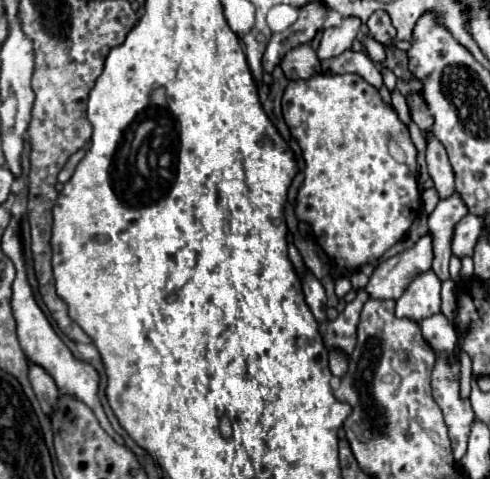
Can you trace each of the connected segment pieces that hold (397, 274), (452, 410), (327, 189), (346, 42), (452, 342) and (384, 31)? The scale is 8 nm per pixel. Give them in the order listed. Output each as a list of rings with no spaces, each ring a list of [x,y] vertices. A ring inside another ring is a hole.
[[[426,233],[412,247],[380,263],[374,269],[374,275],[370,277],[366,291],[374,299],[398,299],[408,289],[410,281],[418,277],[418,273],[432,269],[432,259],[434,249],[430,233]]]
[[[446,355],[436,361],[432,373],[432,395],[444,413],[444,421],[448,425],[448,435],[452,441],[454,459],[460,461],[466,453],[470,425],[474,421],[474,411],[468,399],[460,399],[460,365],[450,365]]]
[[[314,75],[312,79],[308,81],[290,81],[286,91],[284,91],[284,97],[282,97],[282,113],[284,113],[284,119],[292,131],[292,135],[296,137],[296,141],[300,143],[302,147],[302,153],[304,153],[304,161],[306,161],[306,169],[304,169],[304,183],[298,191],[298,199],[296,199],[296,215],[298,219],[306,221],[312,225],[312,231],[314,231],[314,237],[318,241],[318,245],[324,249],[324,253],[336,261],[336,265],[340,267],[346,267],[346,269],[356,269],[356,267],[362,267],[366,263],[372,263],[376,265],[378,259],[384,255],[386,249],[390,249],[394,243],[398,243],[404,233],[410,229],[412,221],[418,217],[422,205],[420,205],[420,191],[418,191],[418,183],[416,183],[416,147],[408,135],[408,129],[406,125],[398,119],[396,111],[392,109],[392,105],[384,103],[380,93],[370,85],[366,83],[362,77],[358,75]],[[390,141],[394,141],[402,153],[404,153],[404,161],[398,161],[390,155],[388,147],[390,147]]]
[[[348,17],[342,21],[340,27],[332,27],[332,29],[324,29],[324,35],[320,39],[320,45],[316,49],[316,55],[320,61],[324,59],[332,59],[338,57],[340,53],[344,53],[346,49],[352,47],[352,41],[356,37],[360,29],[360,21],[354,17]]]
[[[442,313],[432,315],[428,319],[424,319],[420,323],[422,327],[422,335],[428,341],[428,345],[434,349],[436,357],[440,357],[442,353],[450,355],[450,363],[456,361],[456,341],[458,341],[458,333],[456,329],[446,321],[446,317]]]
[[[376,11],[370,19],[368,19],[368,29],[370,35],[378,41],[378,43],[392,43],[392,37],[396,35],[396,29],[390,25],[390,17],[384,11]]]

